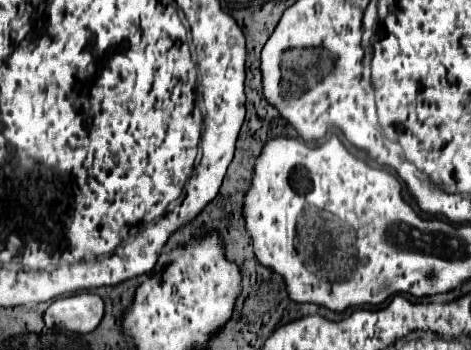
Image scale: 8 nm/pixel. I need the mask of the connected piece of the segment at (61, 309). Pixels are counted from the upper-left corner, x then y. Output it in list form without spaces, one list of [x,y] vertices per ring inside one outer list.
[[[73,294],[57,298],[45,312],[43,322],[49,328],[71,332],[91,332],[103,318],[103,300],[97,294]]]

